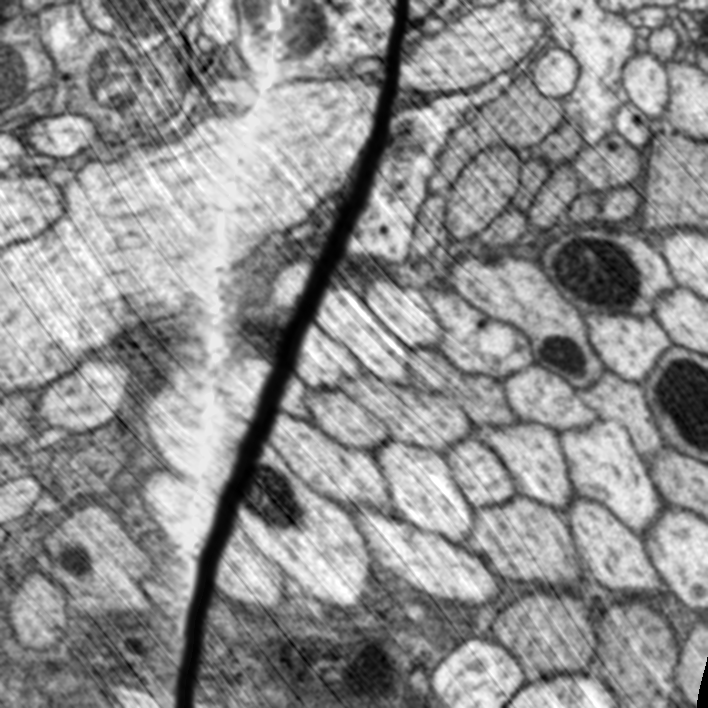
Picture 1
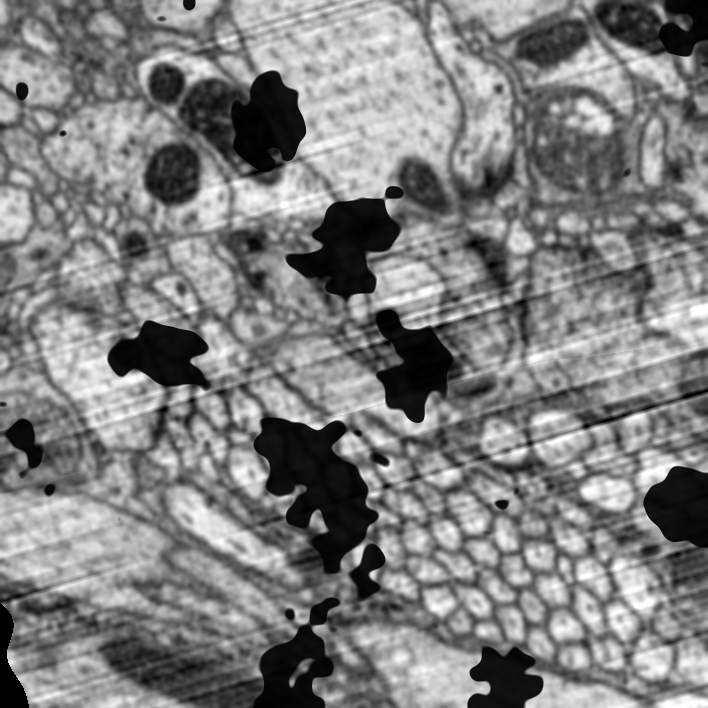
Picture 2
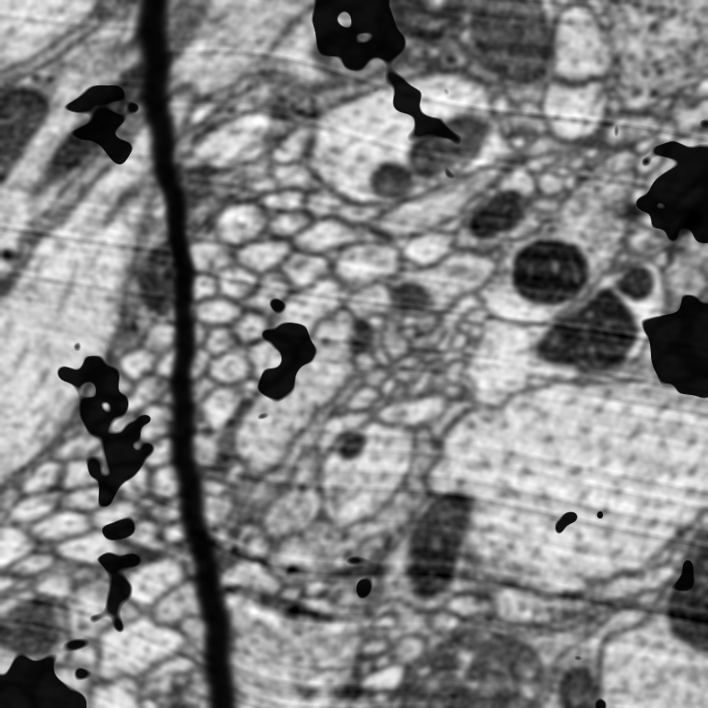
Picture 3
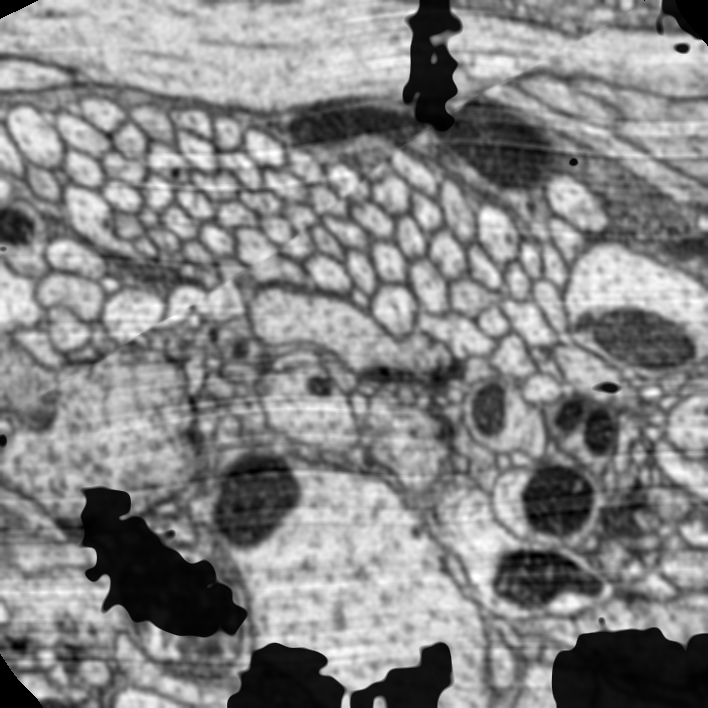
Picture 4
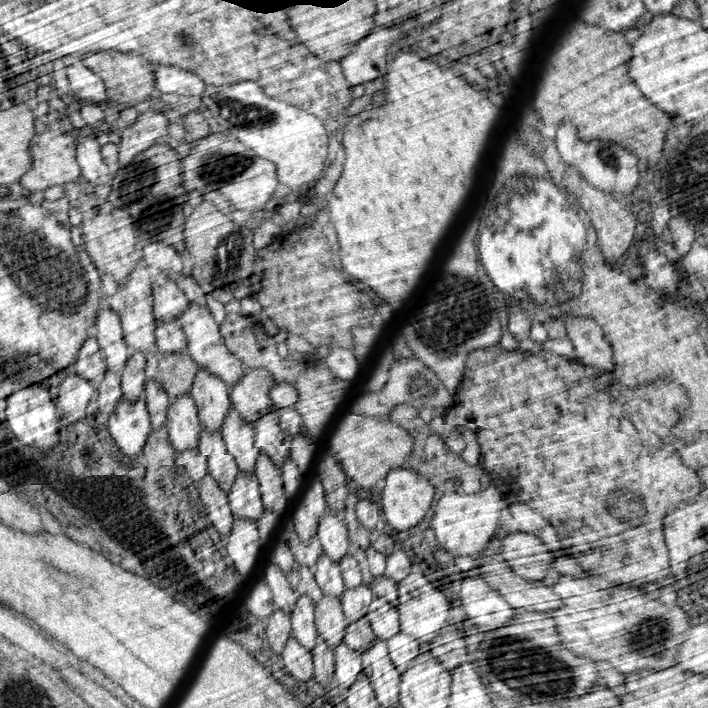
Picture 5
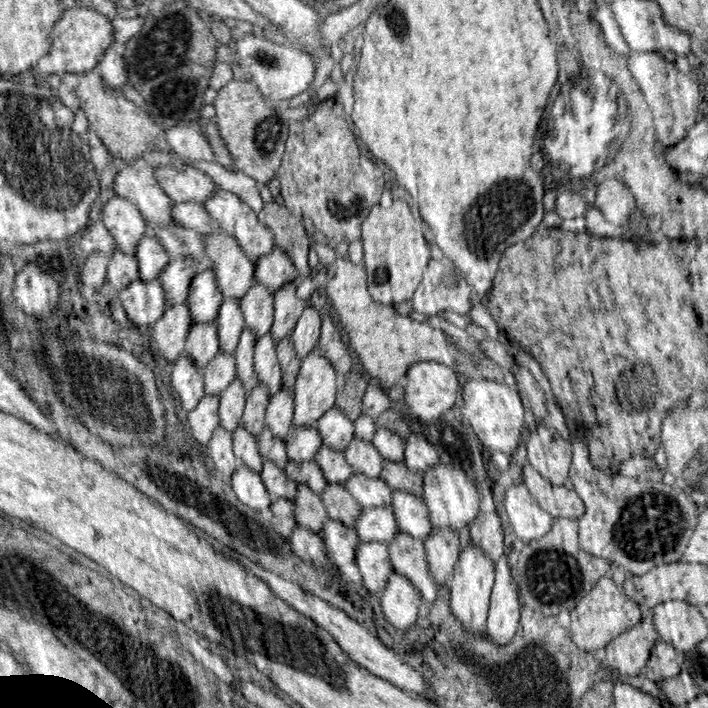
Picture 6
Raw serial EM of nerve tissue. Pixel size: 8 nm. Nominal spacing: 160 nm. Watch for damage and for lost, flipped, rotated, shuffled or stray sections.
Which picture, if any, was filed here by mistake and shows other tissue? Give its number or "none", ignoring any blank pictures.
1

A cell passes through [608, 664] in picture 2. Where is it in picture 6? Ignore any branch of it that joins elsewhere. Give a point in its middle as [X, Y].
[408, 557]

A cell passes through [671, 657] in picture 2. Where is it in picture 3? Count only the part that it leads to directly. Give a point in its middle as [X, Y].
[0, 549]

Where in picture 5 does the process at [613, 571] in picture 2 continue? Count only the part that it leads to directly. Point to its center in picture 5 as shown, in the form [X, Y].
[422, 611]

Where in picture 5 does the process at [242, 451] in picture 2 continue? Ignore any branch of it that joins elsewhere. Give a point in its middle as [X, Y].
[130, 423]

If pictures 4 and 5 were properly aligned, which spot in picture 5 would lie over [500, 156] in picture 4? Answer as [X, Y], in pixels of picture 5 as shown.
[131, 503]

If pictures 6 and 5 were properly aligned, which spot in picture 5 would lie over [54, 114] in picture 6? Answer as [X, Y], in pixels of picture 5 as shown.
[48, 220]

